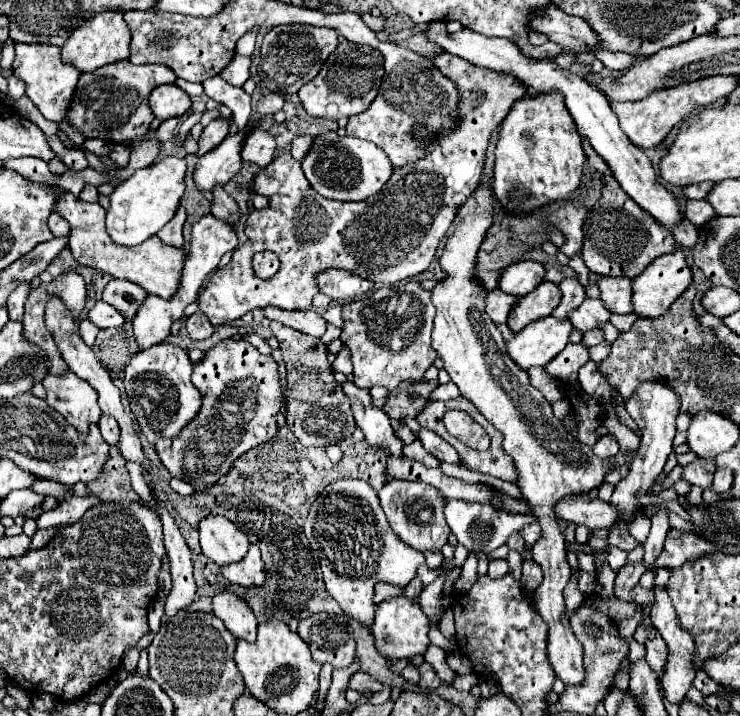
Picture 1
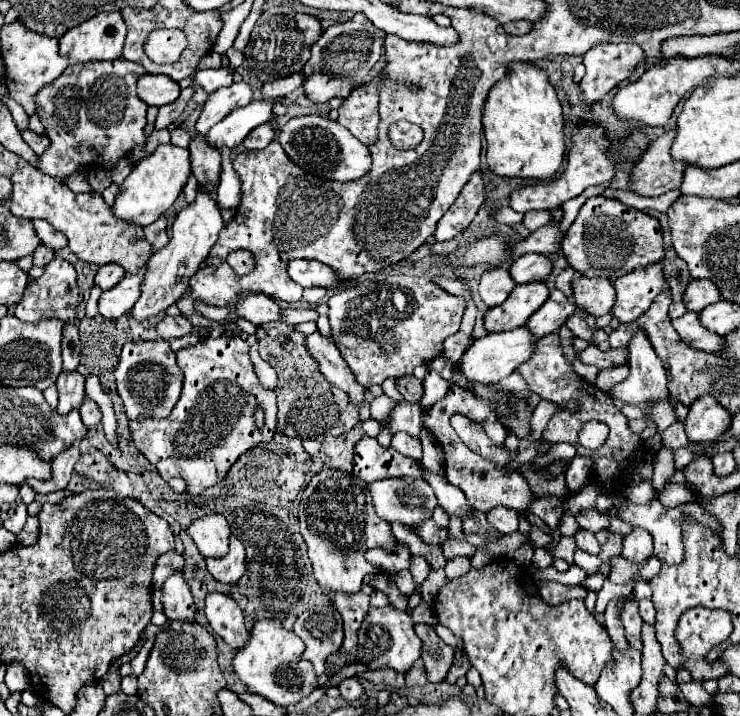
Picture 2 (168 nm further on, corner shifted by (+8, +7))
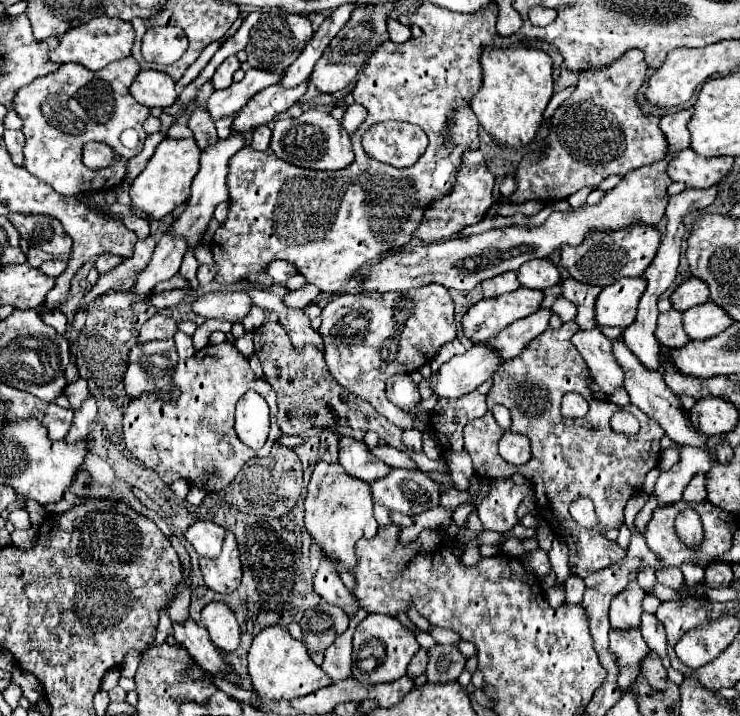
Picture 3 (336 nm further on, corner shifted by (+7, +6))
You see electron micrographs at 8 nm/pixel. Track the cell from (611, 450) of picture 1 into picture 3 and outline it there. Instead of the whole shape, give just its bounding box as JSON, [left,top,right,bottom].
[476,478,532,532]

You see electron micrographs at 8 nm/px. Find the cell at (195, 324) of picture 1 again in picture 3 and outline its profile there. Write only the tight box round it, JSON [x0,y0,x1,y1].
[138,314,178,342]

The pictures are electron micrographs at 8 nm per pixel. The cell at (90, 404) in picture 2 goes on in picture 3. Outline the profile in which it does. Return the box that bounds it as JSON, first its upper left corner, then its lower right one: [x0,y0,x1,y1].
[64,378,90,408]

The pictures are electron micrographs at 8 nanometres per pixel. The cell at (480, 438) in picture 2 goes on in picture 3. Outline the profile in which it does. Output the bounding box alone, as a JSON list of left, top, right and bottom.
[464,322,664,578]

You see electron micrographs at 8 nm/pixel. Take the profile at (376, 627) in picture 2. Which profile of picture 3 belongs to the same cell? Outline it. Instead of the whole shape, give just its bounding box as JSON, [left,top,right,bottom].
[352,614,418,684]

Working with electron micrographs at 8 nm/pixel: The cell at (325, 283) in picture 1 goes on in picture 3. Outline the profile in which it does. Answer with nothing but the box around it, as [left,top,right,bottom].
[266,260,298,282]

